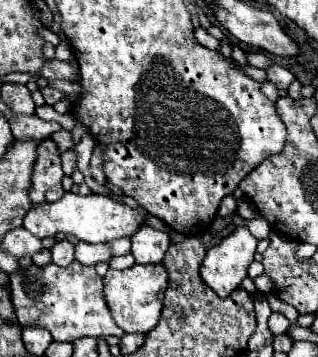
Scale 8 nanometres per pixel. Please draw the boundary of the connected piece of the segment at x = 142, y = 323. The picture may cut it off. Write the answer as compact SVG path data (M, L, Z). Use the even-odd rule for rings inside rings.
M134 264L128 270L108 270L104 276L104 296L116 324L126 332L150 332L162 312L164 290L168 288L168 272L164 264Z

